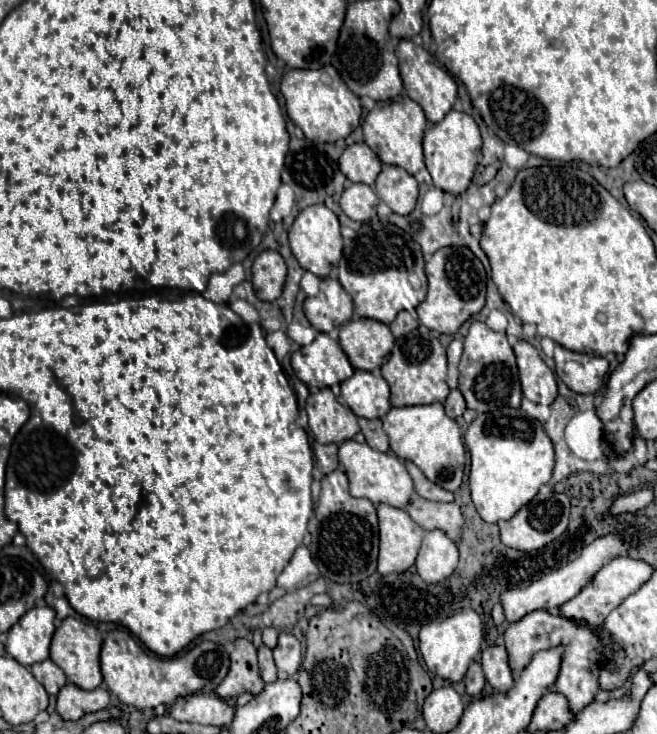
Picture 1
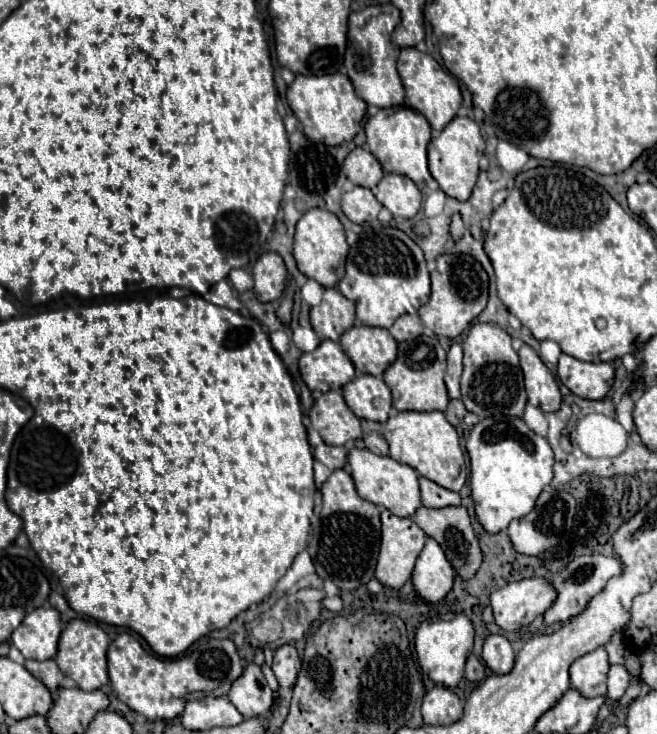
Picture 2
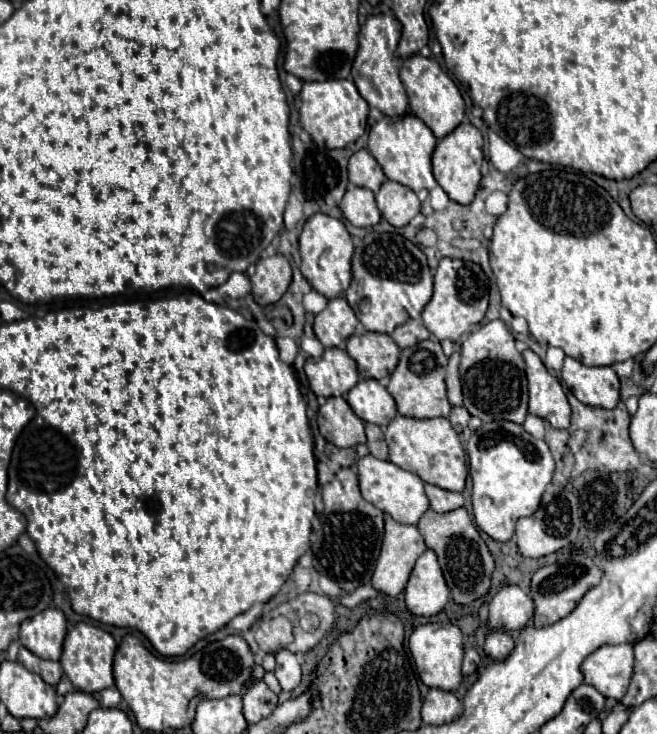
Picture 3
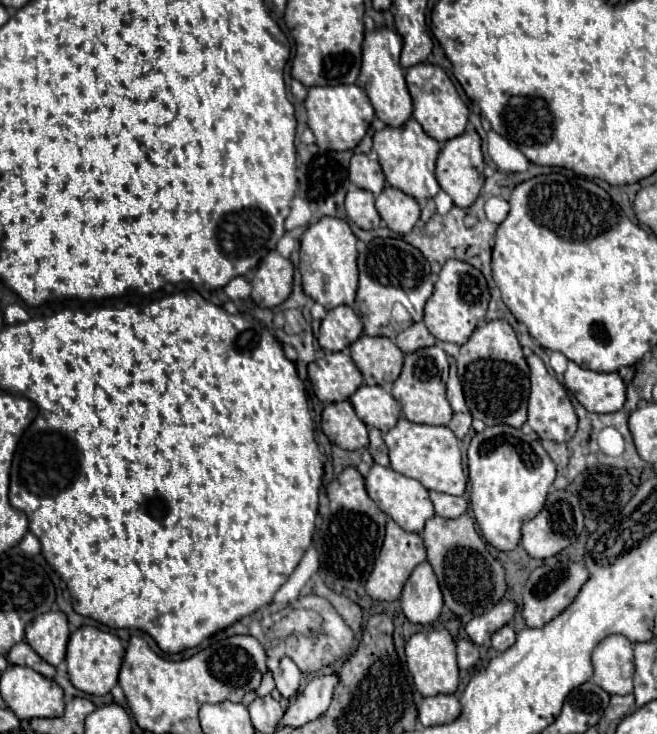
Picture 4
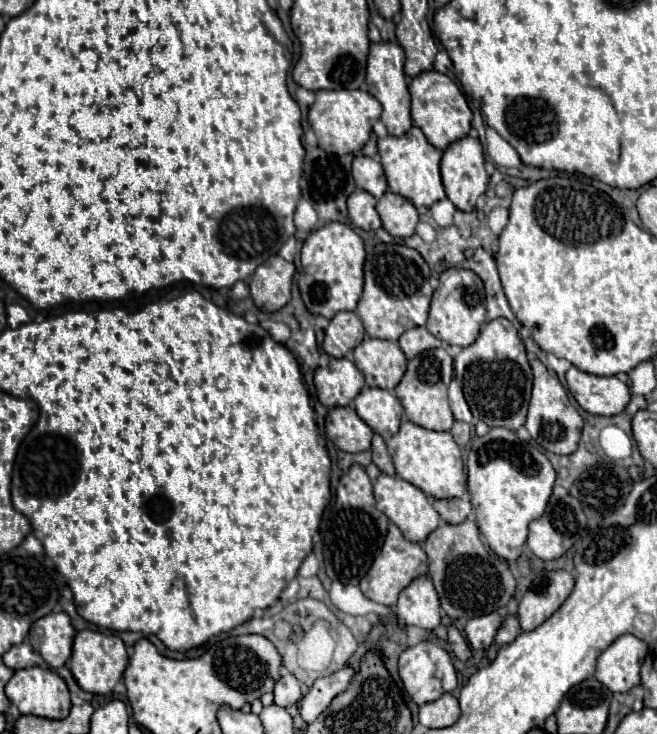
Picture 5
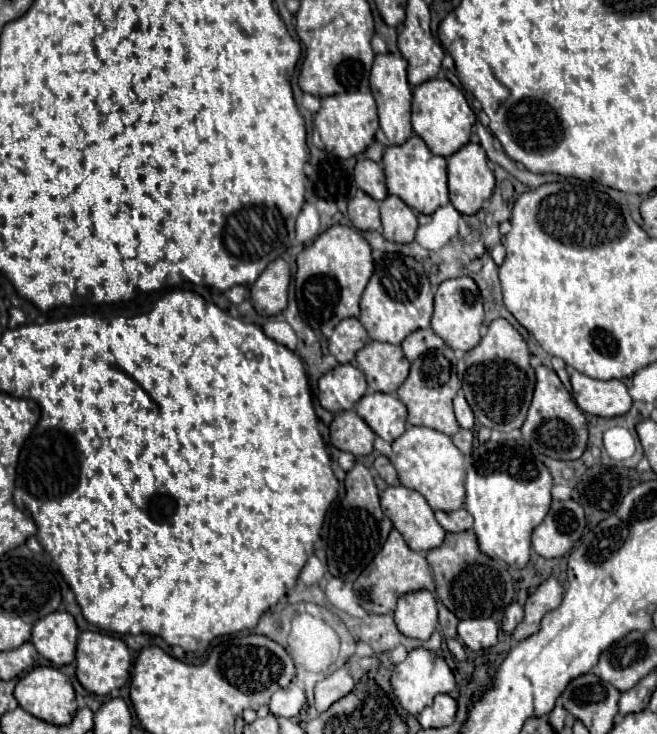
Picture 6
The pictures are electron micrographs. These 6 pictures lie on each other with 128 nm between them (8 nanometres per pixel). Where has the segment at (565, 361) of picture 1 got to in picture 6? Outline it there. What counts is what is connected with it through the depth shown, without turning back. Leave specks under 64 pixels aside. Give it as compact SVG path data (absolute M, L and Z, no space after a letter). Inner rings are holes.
M574 372L570 376L570 384L576 404L588 414L614 418L626 414L632 406L632 398L622 380L604 382L582 372Z

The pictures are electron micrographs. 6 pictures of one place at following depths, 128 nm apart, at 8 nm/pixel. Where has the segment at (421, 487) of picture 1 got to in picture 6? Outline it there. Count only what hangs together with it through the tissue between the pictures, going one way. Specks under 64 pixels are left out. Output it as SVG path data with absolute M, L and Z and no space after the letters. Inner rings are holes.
M466 508L454 510L454 512L436 512L436 520L442 524L442 528L446 532L462 532L462 530L470 530L472 528L472 516L468 514Z

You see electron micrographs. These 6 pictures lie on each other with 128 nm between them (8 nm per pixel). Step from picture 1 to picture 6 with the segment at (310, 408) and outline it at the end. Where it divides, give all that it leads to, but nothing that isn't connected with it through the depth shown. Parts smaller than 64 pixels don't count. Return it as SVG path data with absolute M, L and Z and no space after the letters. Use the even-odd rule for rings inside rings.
M338 412L330 424L330 442L338 450L350 452L354 456L366 456L372 452L376 434L370 426L354 412Z

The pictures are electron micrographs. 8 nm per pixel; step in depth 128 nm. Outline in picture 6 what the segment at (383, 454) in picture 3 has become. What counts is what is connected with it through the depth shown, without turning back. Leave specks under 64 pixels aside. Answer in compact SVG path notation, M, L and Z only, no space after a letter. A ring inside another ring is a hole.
M378 456L378 458L374 460L374 468L376 468L376 472L386 480L386 484L390 484L390 486L398 486L398 484L400 484L400 482L398 482L396 468L392 466L392 462L390 462L386 456Z

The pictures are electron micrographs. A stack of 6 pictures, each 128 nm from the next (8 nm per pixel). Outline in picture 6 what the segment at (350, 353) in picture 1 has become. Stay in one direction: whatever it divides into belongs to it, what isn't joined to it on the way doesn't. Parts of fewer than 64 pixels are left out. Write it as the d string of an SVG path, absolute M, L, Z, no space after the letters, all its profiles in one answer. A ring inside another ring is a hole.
M368 342L356 354L356 366L364 372L368 392L394 394L406 380L410 362L400 346L386 342Z

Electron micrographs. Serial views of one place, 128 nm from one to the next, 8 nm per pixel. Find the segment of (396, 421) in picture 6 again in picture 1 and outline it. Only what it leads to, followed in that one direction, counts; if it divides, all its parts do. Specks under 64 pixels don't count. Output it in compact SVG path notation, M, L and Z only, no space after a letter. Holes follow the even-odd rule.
M356 370L340 384L340 402L360 418L384 418L390 408L390 388L382 376Z

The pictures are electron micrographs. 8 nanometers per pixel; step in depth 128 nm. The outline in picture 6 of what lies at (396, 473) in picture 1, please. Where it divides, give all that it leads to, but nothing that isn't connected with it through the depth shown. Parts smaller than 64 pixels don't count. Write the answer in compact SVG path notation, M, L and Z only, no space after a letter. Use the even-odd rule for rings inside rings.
M388 486L382 494L380 494L380 504L384 514L392 520L394 528L404 536L406 544L416 550L416 552L428 552L436 546L440 546L444 542L444 528L438 524L438 520L434 518L434 510L430 508L430 504L426 502L426 498L422 494L418 494L416 490L410 490L406 486Z

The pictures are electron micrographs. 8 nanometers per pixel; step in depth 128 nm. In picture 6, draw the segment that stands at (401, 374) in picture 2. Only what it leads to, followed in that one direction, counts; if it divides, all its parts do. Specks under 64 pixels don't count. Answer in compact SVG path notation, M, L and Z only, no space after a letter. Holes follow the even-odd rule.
M444 346L440 350L430 350L416 358L410 366L410 374L406 382L398 388L398 398L408 408L408 422L414 426L428 426L442 434L456 434L458 424L452 412L452 398L460 390L460 382L456 378L456 358L452 348Z

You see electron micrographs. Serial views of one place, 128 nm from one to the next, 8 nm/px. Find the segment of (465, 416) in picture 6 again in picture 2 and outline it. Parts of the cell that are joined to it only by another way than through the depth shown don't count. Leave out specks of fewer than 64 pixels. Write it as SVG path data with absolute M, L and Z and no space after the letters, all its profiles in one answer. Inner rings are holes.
M452 344L448 350L448 370L446 370L446 388L450 398L460 398L460 376L462 376L462 348Z

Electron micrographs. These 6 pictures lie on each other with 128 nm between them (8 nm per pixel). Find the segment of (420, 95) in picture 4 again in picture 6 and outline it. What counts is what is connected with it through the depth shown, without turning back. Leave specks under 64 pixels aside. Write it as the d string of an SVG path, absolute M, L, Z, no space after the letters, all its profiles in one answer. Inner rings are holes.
M440 78L426 80L414 86L412 96L414 96L412 98L412 128L428 144L432 152L448 158L452 152L460 150L470 140L470 132L476 122L476 116L470 110L464 94L450 80L440 80Z

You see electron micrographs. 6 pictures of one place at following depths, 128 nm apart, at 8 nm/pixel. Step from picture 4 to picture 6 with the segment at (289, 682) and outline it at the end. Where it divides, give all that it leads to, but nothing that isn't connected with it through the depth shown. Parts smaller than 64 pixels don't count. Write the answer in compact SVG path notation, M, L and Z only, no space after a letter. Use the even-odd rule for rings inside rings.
M292 682L290 686L286 688L280 688L272 700L270 700L270 710L272 714L276 716L288 716L288 718L294 718L300 714L302 706L306 702L306 696L304 696L304 690Z

